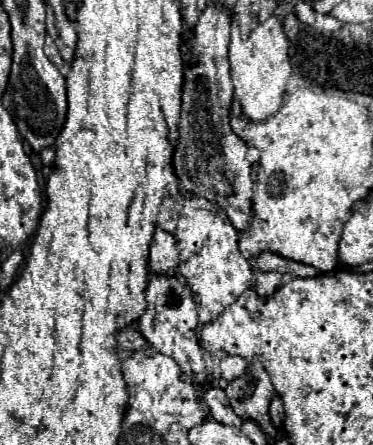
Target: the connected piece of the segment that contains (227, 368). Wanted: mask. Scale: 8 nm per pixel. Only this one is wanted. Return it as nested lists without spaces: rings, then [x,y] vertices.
[[[240,358],[240,362],[220,362],[220,370],[222,370],[222,376],[224,380],[234,380],[236,376],[240,376],[246,368],[246,362]]]

